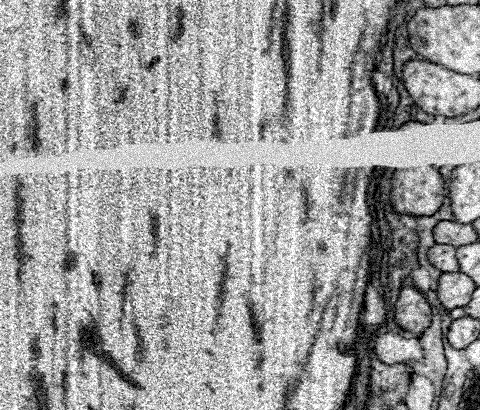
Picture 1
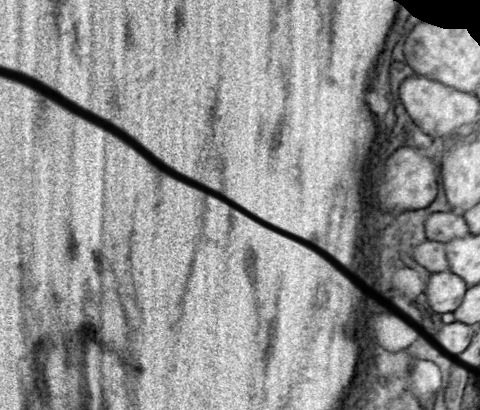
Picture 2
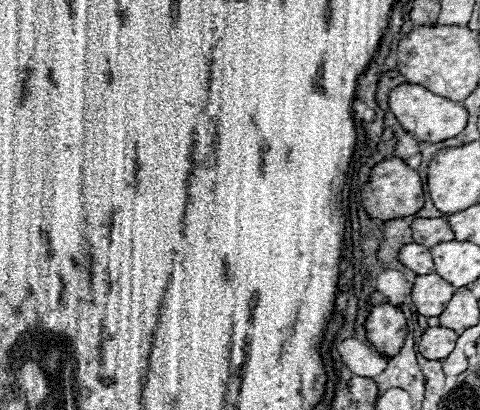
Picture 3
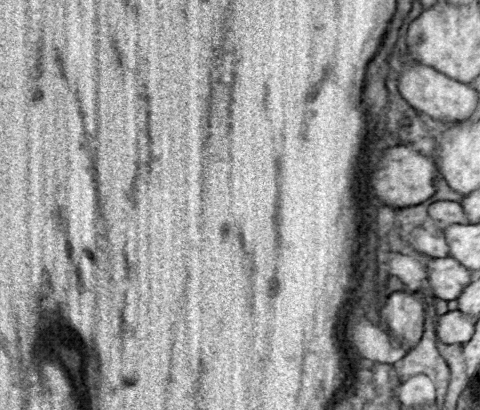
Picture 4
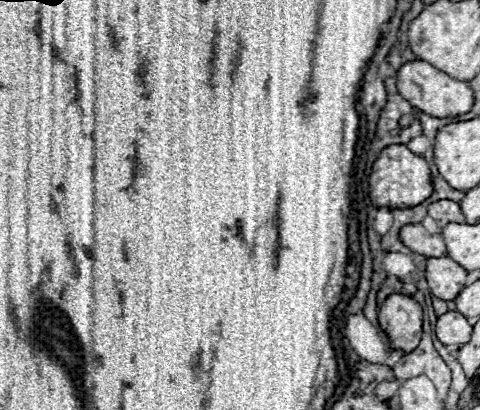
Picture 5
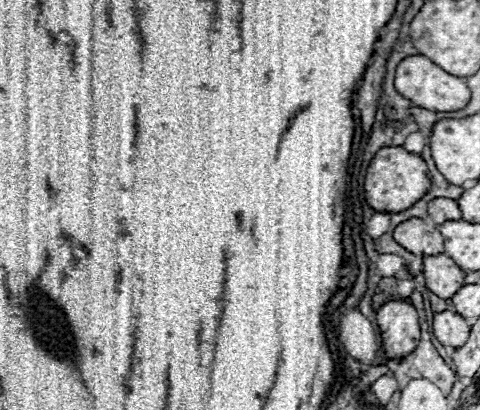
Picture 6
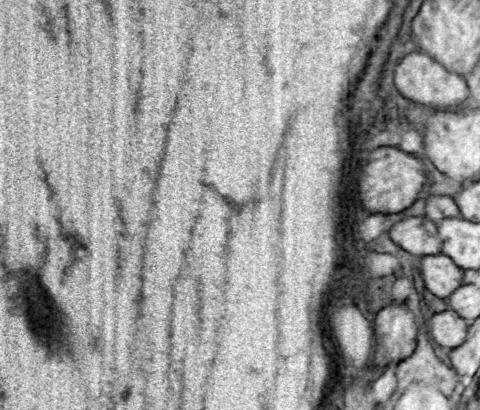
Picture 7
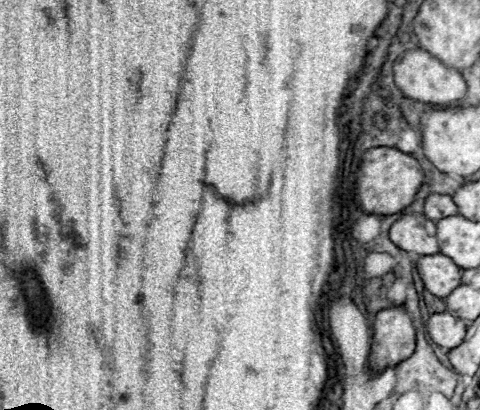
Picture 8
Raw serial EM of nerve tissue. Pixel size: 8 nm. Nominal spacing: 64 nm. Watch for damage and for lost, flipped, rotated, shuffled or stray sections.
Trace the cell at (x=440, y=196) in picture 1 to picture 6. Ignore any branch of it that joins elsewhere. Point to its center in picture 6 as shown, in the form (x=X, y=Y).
(x=397, y=180)

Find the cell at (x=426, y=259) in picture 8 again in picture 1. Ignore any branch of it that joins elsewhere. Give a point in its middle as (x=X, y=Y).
(x=456, y=290)

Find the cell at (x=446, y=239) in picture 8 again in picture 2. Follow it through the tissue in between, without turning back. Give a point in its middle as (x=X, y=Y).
(x=474, y=258)

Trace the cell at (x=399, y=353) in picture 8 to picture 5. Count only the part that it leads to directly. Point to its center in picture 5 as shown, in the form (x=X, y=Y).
(x=401, y=316)

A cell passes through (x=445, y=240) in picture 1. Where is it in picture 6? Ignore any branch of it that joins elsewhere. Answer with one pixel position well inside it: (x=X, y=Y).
(x=441, y=210)

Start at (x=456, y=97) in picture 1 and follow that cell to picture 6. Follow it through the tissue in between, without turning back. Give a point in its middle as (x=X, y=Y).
(x=423, y=82)

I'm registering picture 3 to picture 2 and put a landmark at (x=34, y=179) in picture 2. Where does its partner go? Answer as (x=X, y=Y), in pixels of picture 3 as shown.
(x=12, y=189)

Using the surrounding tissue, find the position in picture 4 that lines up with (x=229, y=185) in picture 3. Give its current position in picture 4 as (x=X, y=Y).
(x=244, y=177)

